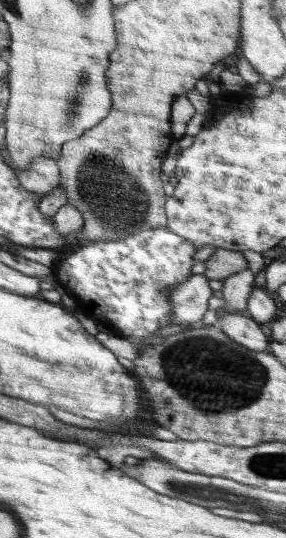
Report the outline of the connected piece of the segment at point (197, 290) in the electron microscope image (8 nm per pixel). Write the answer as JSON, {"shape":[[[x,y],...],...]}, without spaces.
{"shape":[[[193,274],[185,283],[179,283],[175,287],[171,287],[167,291],[167,298],[173,306],[173,317],[171,317],[171,323],[177,325],[181,323],[190,323],[193,325],[200,324],[203,315],[207,313],[209,299],[213,297],[213,289],[209,286],[209,279],[203,274]]]}

